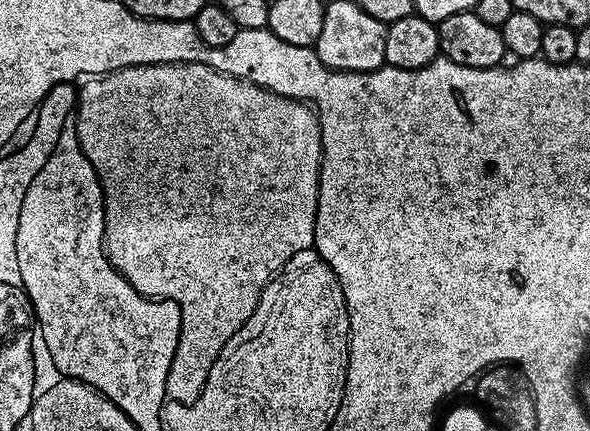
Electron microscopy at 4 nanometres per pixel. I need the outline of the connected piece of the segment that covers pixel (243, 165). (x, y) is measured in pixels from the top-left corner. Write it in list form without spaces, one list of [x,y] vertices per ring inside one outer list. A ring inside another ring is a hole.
[[[147,64],[146,66],[123,68],[108,75],[108,79],[94,82],[90,80],[85,87],[81,88],[79,91],[79,103],[76,106],[76,133],[78,134],[78,142],[90,162],[90,166],[94,166],[99,187],[101,189],[104,187],[102,207],[104,210],[104,253],[106,258],[124,275],[126,282],[130,282],[130,286],[134,286],[134,290],[138,290],[138,294],[161,300],[172,300],[180,307],[180,331],[184,333],[184,340],[192,340],[192,364],[196,364],[196,368],[192,368],[192,376],[204,376],[204,372],[200,372],[200,356],[196,356],[196,352],[204,352],[204,348],[208,348],[208,364],[214,366],[214,362],[218,358],[218,354],[222,354],[226,342],[230,342],[230,338],[234,338],[234,334],[244,325],[246,318],[250,318],[250,314],[254,314],[260,297],[264,294],[264,287],[284,269],[286,262],[290,262],[290,258],[294,258],[294,254],[313,247],[312,235],[314,234],[314,218],[316,217],[316,207],[318,206],[318,186],[320,185],[319,116],[303,100],[291,100],[285,96],[279,96],[262,86],[239,80],[230,74],[219,72],[205,64]]]

